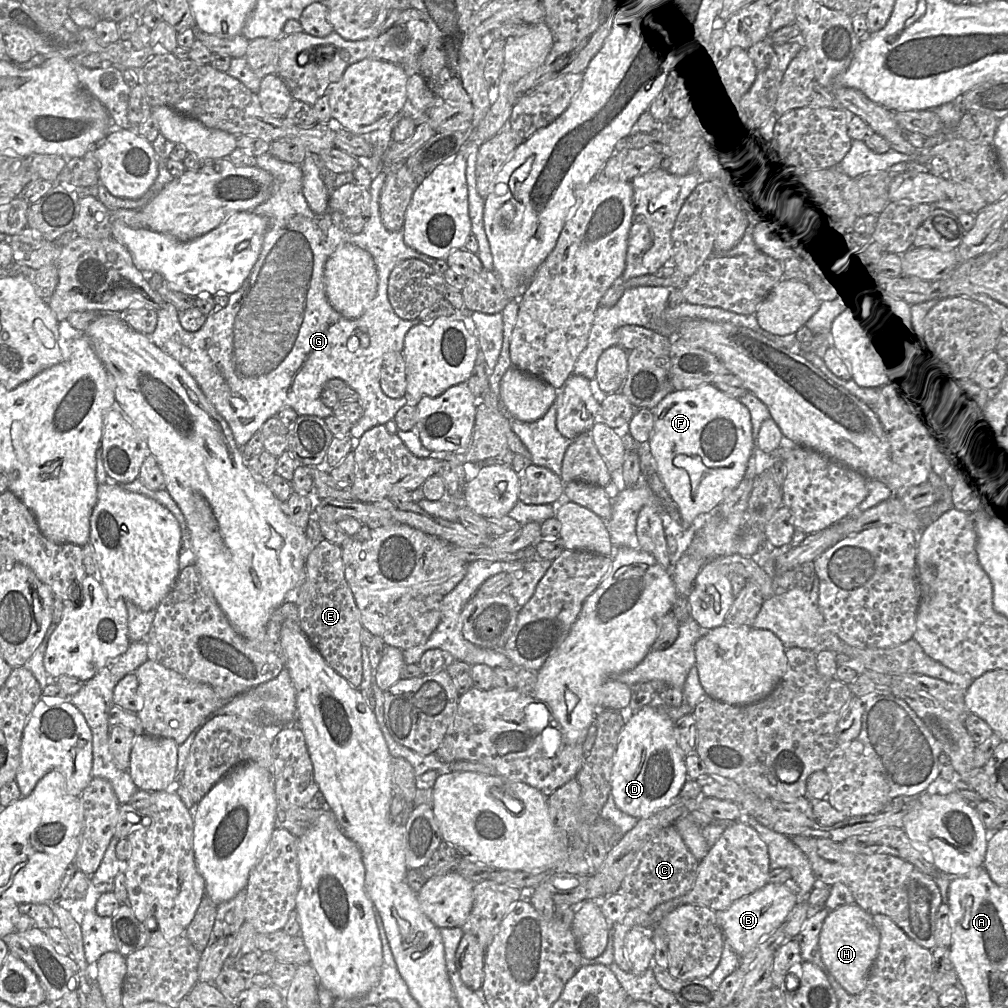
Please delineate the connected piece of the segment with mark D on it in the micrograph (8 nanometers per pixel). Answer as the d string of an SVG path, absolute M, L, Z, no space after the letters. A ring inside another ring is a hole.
M651 704L643 706L624 725L613 757L610 782L616 806L641 819L671 805L688 779L684 756L670 717Z

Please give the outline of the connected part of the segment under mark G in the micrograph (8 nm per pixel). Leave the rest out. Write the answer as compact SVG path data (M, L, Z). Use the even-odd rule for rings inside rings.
M266 153L256 157L256 166L269 172L272 175L273 190L267 201L250 210L251 212L264 217L267 221L267 230L263 238L262 249L250 275L237 291L228 295L229 300L227 305L223 308L216 308L215 311L213 311L210 315L207 316L204 324L197 331L186 331L179 322L178 311L175 306L173 306L172 304L164 304L162 308L156 311L157 325L155 330L152 334L149 335L149 337L151 341L161 351L177 360L181 364L181 366L194 378L194 380L197 382L198 386L205 394L211 405L229 425L233 434L233 438L238 447L244 446L252 437L252 435L261 428L263 423L268 418L276 415L277 412L282 408L291 407L299 416L314 415L324 419L330 415L333 415L332 409L327 407L320 398L320 394L324 389L324 384L332 378L342 379L347 383L348 386L353 388L358 393L358 402L362 406L362 416L360 417L358 422L351 427L349 434L351 437L359 439L370 428L377 425L384 425L386 422L393 420L399 409L407 404L407 399L405 398L405 396L401 398L390 398L382 391L380 386L380 372L385 355L391 352L402 352L404 348L404 339L406 333L413 326L420 324L421 319L421 315L419 315L419 317L413 320L404 320L398 317L397 314L394 312L387 295L388 279L391 271L401 261L415 258L422 260L423 262L431 266L436 273L443 276L444 273L449 269L448 264L446 263L446 260L429 257L407 246L403 240L404 230L389 231L384 227L380 217L379 199L381 189L385 183L386 173L380 172L371 181L371 185L368 189L370 194L370 216L363 230L358 234L349 234L340 230L337 226L334 225L328 212L324 214L316 214L309 208L307 201L303 195L303 173L300 165L281 161L270 153ZM346 243L357 245L358 247L369 252L375 262L377 270L376 294L365 312L356 319L345 318L343 315L337 312L330 304L326 295L325 288L325 264L329 257L337 249L337 247Z

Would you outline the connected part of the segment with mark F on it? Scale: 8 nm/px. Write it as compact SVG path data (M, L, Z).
M713 383L672 391L660 401L652 413L654 423L648 441L650 451L661 480L678 506L681 526L690 528L697 516L715 512L723 499L744 478L754 449L750 413L737 398L721 392Z

